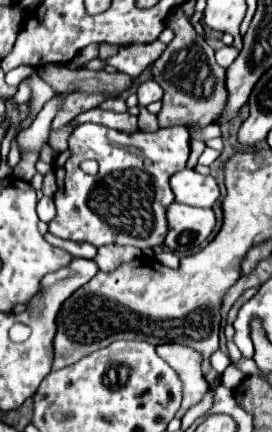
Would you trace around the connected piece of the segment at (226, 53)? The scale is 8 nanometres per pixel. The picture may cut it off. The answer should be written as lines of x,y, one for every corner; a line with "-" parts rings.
224,46
224,48
216,50
216,62
224,68
228,68
236,60
236,56
238,56
238,50
234,46

